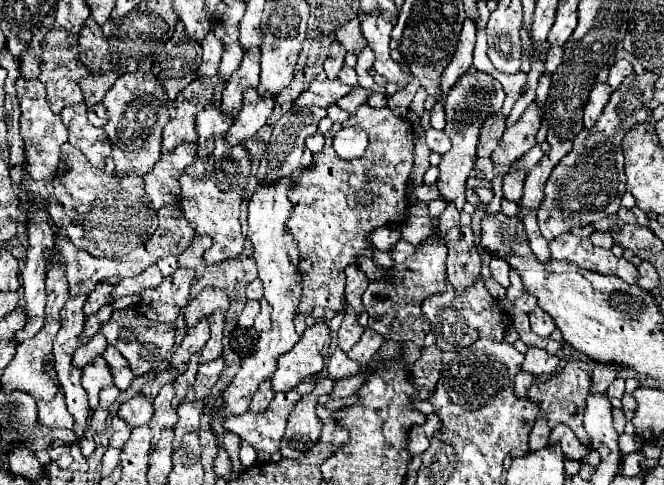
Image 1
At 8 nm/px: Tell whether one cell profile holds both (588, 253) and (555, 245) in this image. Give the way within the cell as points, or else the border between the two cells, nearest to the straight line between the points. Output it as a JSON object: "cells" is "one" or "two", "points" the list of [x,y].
{"cells":"one","points":[[570,254]]}

